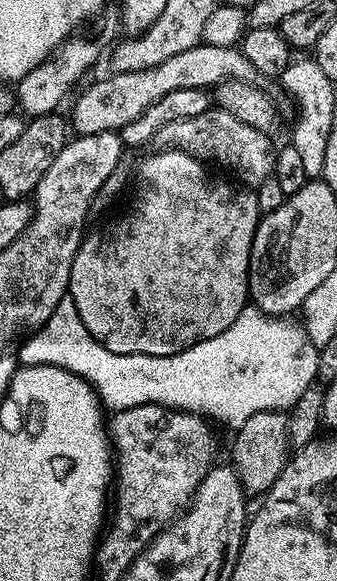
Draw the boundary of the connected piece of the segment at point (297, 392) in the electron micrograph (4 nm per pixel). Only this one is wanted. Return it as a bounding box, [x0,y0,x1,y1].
[16,294,319,430]

